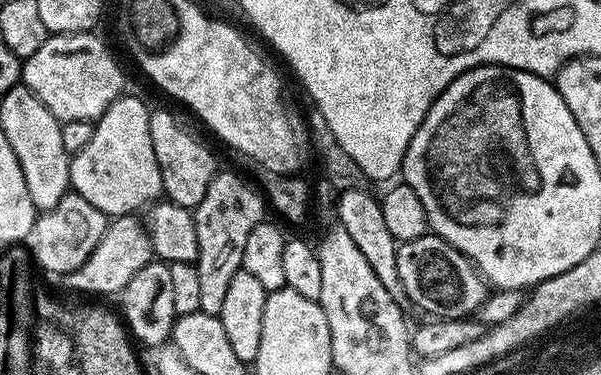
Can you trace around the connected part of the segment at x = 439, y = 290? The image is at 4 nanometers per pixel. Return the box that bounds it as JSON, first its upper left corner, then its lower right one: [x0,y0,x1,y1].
[396,234,488,320]

